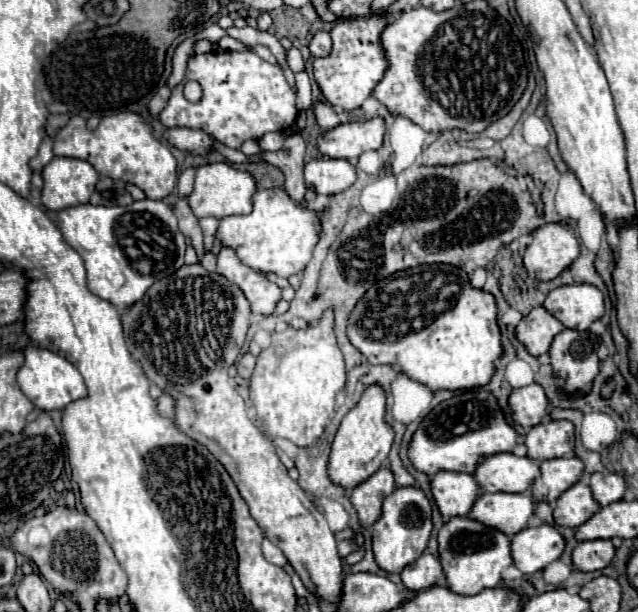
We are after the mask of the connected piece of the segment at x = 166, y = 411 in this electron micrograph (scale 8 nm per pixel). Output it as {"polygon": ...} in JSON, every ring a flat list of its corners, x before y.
{"polygon":[[162,394,160,398,156,398,156,410,164,418,174,418,174,400,170,396]]}

